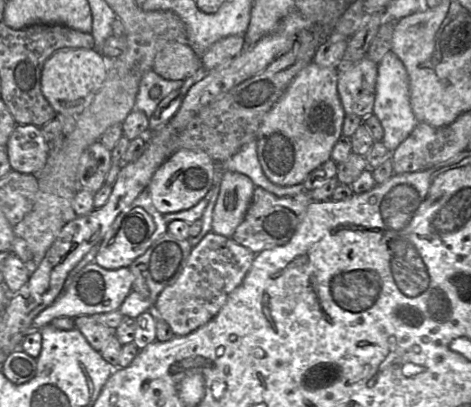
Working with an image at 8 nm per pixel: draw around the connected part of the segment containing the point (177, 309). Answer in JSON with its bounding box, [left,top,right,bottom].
[153,231,255,336]

